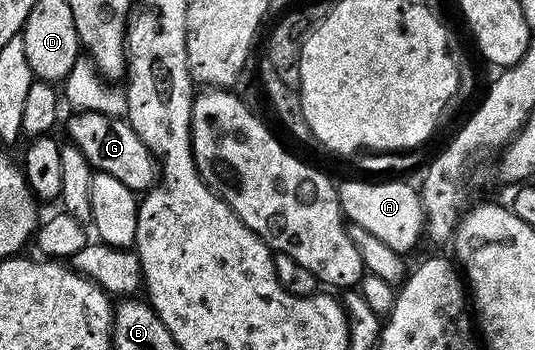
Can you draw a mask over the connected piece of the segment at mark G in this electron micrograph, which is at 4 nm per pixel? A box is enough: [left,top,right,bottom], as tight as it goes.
[68,112,159,191]

